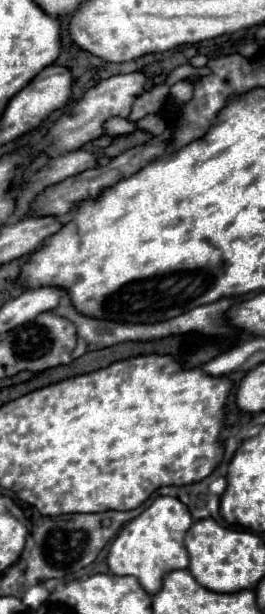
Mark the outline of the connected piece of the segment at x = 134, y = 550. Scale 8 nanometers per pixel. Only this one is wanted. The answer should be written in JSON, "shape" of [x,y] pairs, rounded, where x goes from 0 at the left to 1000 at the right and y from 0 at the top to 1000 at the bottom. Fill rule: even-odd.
{"shape":[[[596,808],[566,827],[521,844],[491,847],[438,879],[415,886],[408,922],[438,938],[513,938],[558,967],[589,967],[611,958],[611,945],[649,928],[694,928],[709,922],[709,899],[694,893],[694,870],[725,857],[717,831],[649,808]]]}

